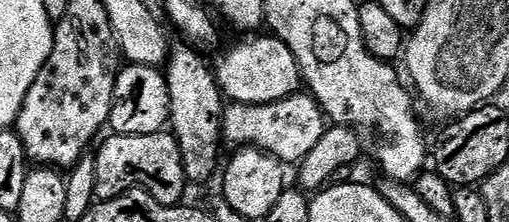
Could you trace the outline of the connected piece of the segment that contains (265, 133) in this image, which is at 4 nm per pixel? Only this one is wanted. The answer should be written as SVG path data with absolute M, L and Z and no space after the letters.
M309 93L288 95L274 103L233 103L226 106L223 139L233 149L258 147L269 155L274 155L282 164L300 164L301 160L319 145L319 137L327 129L327 116Z

